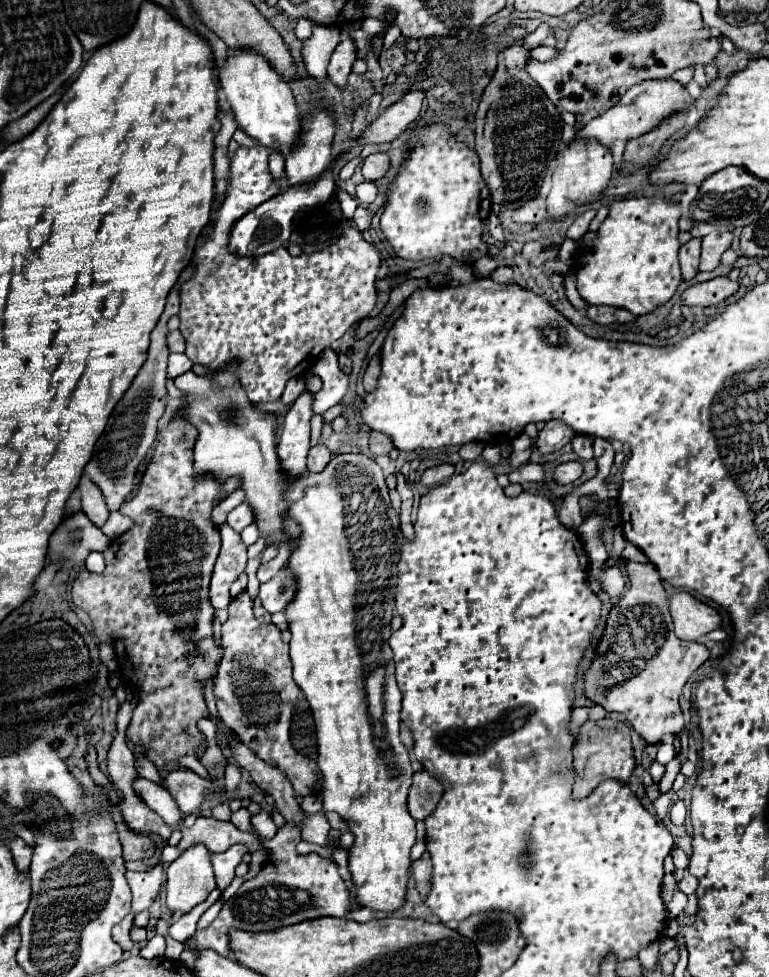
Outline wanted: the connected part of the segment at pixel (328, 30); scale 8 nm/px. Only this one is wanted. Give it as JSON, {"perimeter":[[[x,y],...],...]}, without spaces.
{"perimeter":[[[313,23],[313,33],[309,39],[303,41],[303,49],[301,49],[309,77],[325,81],[329,57],[339,43],[341,43],[341,31],[337,25]]]}

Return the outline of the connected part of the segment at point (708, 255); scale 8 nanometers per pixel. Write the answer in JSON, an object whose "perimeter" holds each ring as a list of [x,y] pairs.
{"perimeter":[[[729,231],[709,233],[703,237],[703,253],[701,253],[701,271],[713,271],[721,263],[721,255],[731,247],[733,235]]]}

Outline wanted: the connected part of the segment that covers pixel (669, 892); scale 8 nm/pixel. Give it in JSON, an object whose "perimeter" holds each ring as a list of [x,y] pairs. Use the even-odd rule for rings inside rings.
{"perimeter":[[[665,875],[665,879],[663,879],[663,891],[661,891],[661,897],[663,897],[665,903],[671,901],[675,889],[677,889],[677,881],[675,881],[675,877],[673,877],[673,875]]]}

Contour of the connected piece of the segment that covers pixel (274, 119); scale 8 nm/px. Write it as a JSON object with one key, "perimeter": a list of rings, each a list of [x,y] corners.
{"perimeter":[[[235,49],[227,55],[227,63],[221,67],[221,87],[225,99],[247,135],[257,139],[265,147],[287,151],[299,137],[299,109],[293,99],[289,83],[271,67],[269,59],[253,49]]]}

